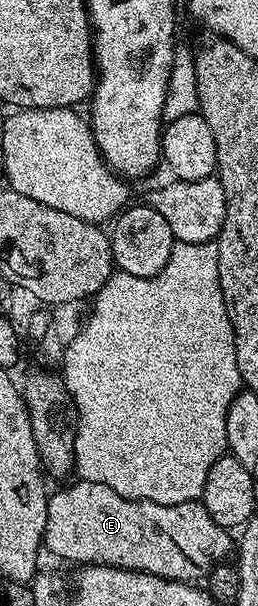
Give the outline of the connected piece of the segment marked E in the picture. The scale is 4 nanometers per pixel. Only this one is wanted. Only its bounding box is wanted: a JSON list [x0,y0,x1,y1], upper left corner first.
[43,479,233,582]

